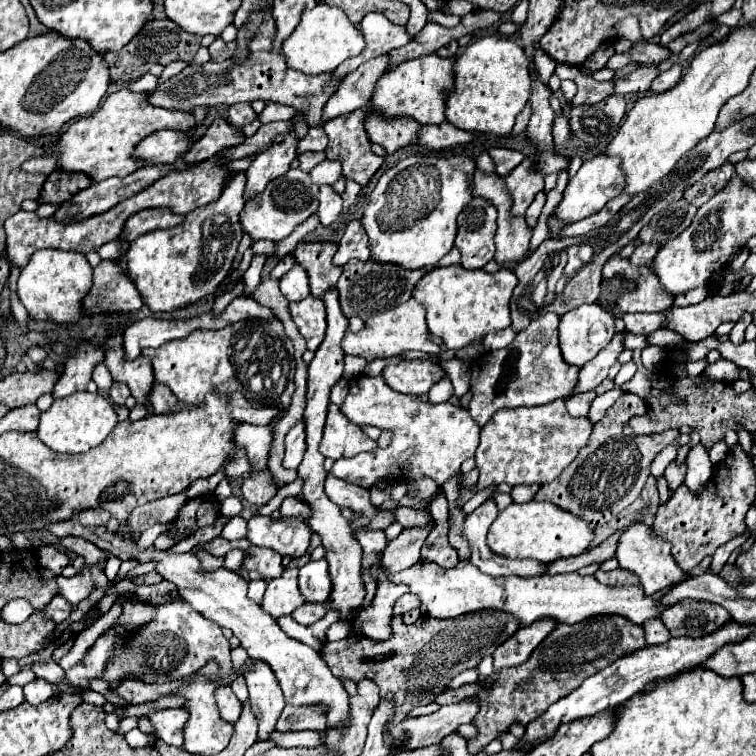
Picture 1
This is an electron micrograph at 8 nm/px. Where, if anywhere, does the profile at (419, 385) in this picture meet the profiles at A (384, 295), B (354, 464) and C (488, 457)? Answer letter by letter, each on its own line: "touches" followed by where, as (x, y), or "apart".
A: apart
B: touches (394, 389)
C: apart

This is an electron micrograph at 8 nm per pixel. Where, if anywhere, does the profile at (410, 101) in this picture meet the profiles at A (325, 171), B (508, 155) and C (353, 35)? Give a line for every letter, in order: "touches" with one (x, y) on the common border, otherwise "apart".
A: apart
B: apart
C: apart

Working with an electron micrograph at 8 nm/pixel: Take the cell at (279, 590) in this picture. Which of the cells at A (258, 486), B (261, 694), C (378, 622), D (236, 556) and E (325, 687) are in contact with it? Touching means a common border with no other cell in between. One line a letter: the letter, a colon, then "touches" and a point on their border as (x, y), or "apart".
A: apart
B: apart
C: apart
D: apart
E: touches (267, 612)

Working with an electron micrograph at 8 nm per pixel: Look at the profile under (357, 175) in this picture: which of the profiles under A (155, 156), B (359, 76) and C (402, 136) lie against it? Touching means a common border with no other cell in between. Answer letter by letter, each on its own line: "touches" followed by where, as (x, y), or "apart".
A: apart
B: touches (343, 114)
C: touches (365, 128)

